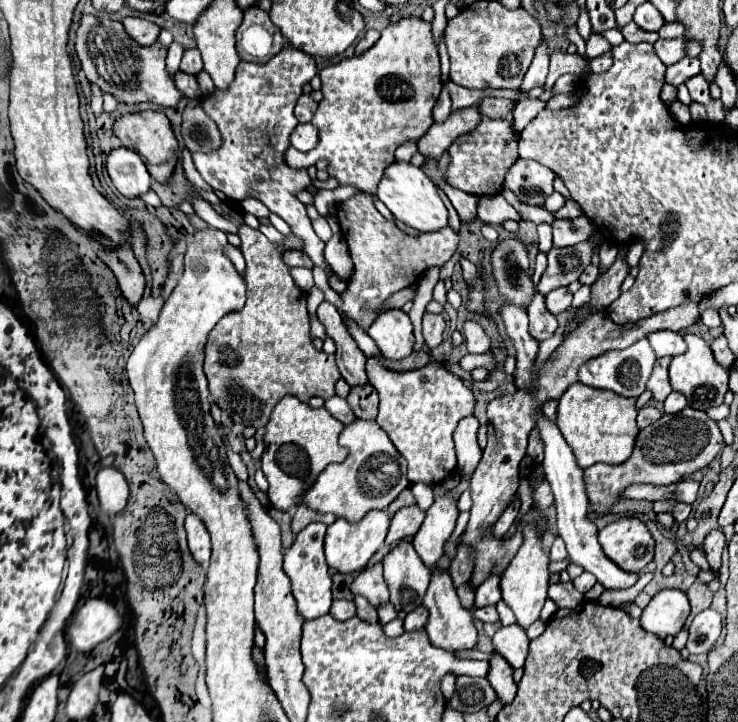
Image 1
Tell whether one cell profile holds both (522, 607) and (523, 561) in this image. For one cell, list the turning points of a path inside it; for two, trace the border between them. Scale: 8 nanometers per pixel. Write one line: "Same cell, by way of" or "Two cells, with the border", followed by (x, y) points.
Same cell, by way of (528, 584)

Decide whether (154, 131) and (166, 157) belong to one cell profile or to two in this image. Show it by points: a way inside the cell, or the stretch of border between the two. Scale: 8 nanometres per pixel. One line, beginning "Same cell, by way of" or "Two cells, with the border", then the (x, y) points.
Same cell, by way of (158, 144)

